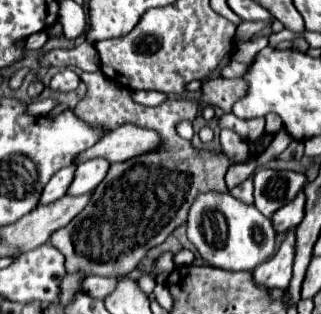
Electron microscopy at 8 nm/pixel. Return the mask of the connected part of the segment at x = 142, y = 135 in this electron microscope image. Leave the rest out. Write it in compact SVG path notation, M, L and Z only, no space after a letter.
M128 122L108 132L96 146L80 154L76 164L90 158L98 158L98 156L106 158L108 162L126 162L128 158L136 158L140 154L158 150L160 146L162 146L162 140L154 130Z

